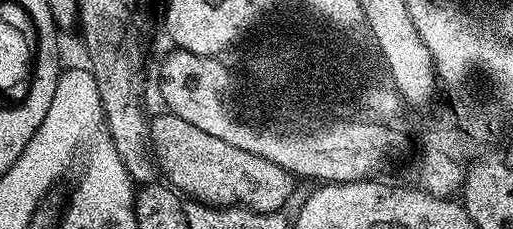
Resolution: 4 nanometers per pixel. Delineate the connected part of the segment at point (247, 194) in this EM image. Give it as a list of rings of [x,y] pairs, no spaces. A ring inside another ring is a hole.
[[[164,111],[160,117],[152,116],[151,151],[158,172],[168,177],[166,180],[180,194],[194,199],[196,202],[212,207],[235,207],[252,209],[254,213],[275,213],[282,210],[283,204],[295,193],[297,179],[285,167],[277,167],[277,163],[269,163],[269,159],[261,159],[261,155],[249,155],[249,151],[241,151],[241,147],[233,147],[225,143],[225,139],[217,139],[217,135],[209,135],[209,131],[201,131],[193,123],[185,123],[176,113]]]

